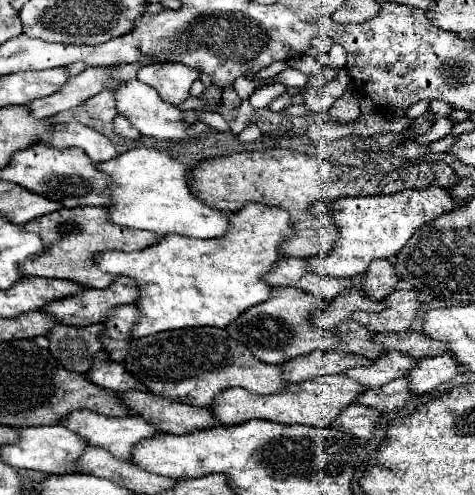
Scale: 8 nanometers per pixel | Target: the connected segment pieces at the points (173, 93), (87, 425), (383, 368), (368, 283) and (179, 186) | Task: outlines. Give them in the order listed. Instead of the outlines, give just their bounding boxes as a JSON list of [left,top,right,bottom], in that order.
[[138,64,199,104],[60,410,158,460],[346,350,414,388],[362,260,400,300],[96,148,228,238]]

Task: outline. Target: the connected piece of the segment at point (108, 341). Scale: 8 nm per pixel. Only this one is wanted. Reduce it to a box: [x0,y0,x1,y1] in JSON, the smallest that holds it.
[100,304,138,362]

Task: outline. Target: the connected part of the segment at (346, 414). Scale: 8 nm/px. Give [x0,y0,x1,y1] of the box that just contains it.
[332,404,382,440]

